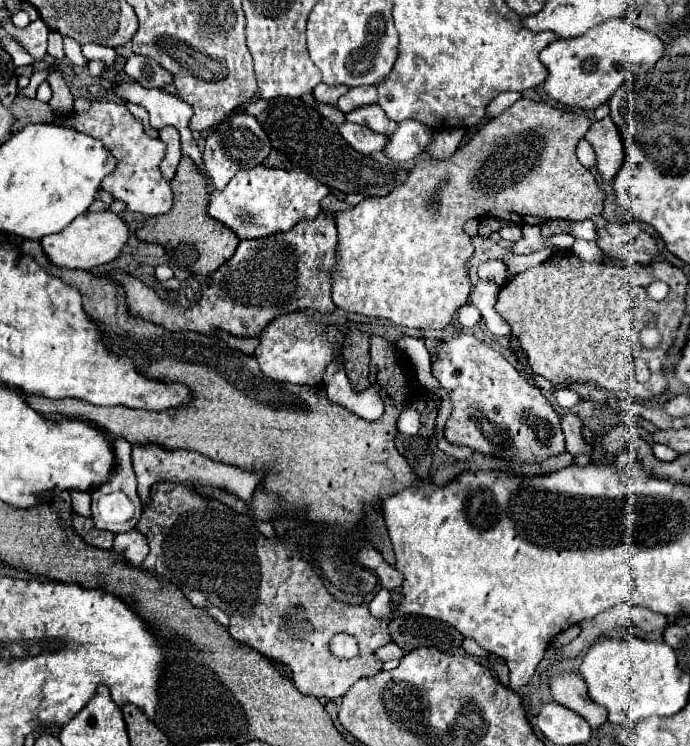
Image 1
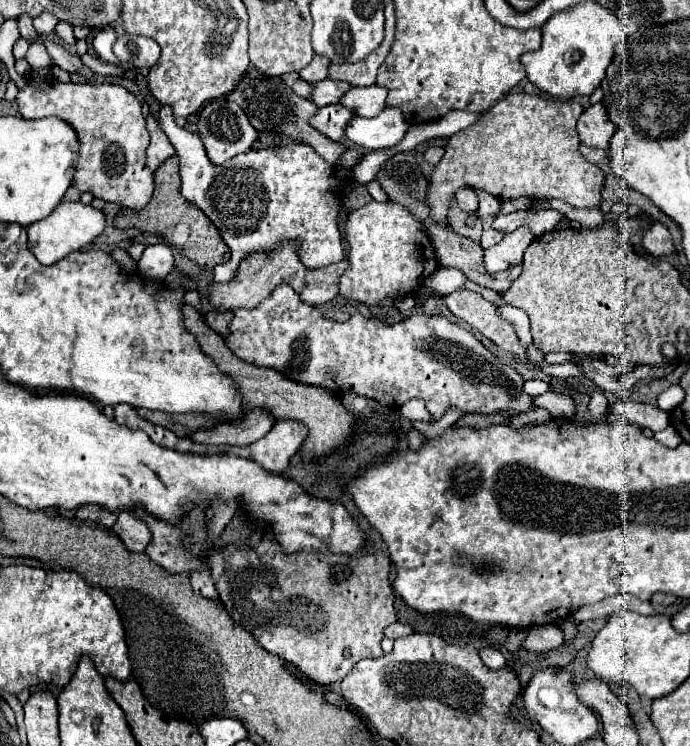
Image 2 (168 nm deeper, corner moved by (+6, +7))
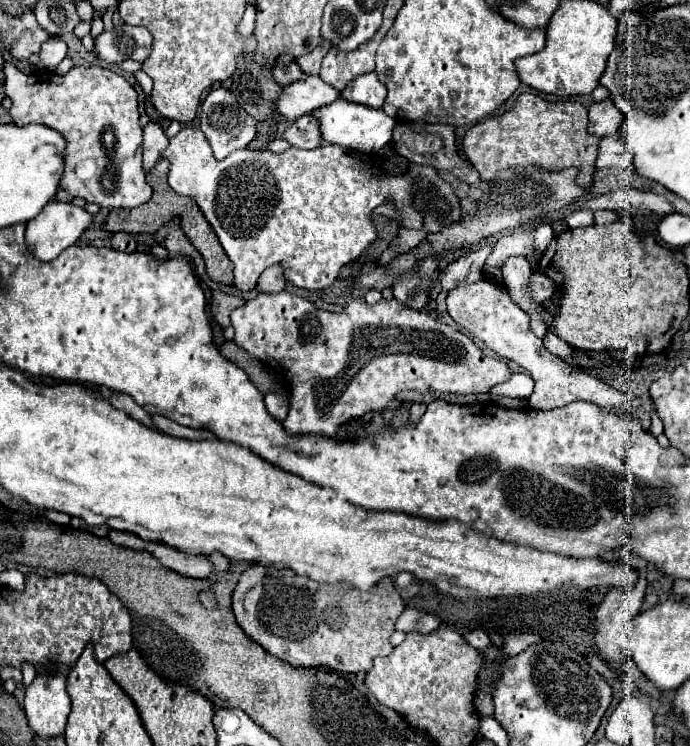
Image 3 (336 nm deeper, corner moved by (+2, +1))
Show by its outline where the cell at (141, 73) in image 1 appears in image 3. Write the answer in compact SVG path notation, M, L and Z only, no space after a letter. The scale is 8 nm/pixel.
M115 26L113 32L103 32L95 40L97 58L119 64L123 60L145 62L151 52L151 32L141 26Z

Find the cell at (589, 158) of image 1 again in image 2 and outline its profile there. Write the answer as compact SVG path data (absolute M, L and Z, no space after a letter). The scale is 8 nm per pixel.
M581 146L581 154L583 154L585 158L589 158L589 162L597 164L597 162L601 162L603 158L607 158L607 156L609 156L609 150L601 150L601 148L591 148L591 146Z

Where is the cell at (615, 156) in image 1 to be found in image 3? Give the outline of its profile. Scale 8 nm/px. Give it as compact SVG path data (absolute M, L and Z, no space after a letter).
M607 98L603 102L595 102L589 108L589 132L593 132L593 136L605 138L605 136L613 136L619 132L621 126L621 112L617 110L617 106Z

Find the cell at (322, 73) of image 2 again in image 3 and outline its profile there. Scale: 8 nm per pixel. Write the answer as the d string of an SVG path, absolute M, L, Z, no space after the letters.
M323 40L323 42L319 42L319 46L317 46L313 52L297 58L297 64L301 66L301 70L303 70L305 74L309 74L309 76L319 76L321 62L323 62L323 58L327 56L329 50L331 50L331 44Z

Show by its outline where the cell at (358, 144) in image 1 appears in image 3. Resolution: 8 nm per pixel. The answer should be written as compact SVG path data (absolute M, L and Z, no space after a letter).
M305 114L301 118L297 118L291 128L285 130L285 140L295 146L295 148L303 148L303 150L311 150L311 148L319 148L321 146L321 124L313 114Z

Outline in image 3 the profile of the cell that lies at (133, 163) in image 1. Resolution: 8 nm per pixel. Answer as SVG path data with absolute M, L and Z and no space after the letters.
M5 62L3 70L5 70L5 94L13 100L13 106L9 110L13 122L17 126L27 126L31 122L45 124L65 136L67 154L65 154L65 172L61 180L63 190L109 210L137 208L151 198L153 190L147 184L143 170L143 154L141 154L143 128L139 124L137 92L123 76L99 66L87 66L87 68L75 66L65 76L59 76L55 72L25 74L11 62Z

